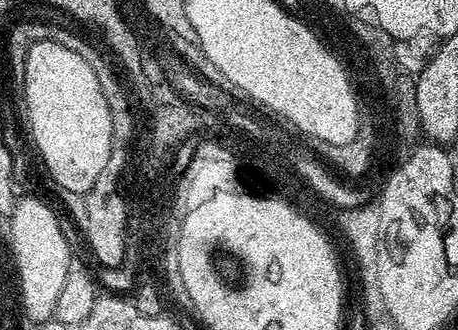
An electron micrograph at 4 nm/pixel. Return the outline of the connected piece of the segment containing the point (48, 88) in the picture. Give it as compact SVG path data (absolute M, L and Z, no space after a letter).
M41 41L34 43L29 49L25 61L25 81L21 84L22 102L30 119L35 122L35 136L41 140L43 155L48 155L51 169L48 176L57 176L65 181L65 189L82 193L90 192L91 187L105 168L109 160L111 147L111 117L109 105L106 104L105 95L97 81L97 73L73 49L65 49L65 45L57 45L57 41Z

